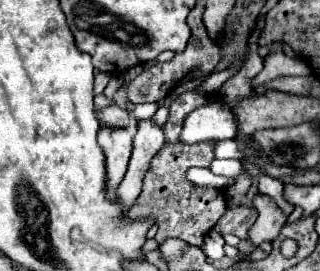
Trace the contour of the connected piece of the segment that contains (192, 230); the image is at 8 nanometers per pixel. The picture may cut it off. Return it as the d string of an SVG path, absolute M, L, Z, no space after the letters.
M194 90L184 92L176 96L176 100L170 104L168 122L164 124L166 144L164 148L152 158L152 164L144 176L144 188L134 206L128 210L128 218L140 220L140 218L154 218L160 226L160 232L156 234L156 242L162 244L166 238L180 238L188 244L194 244L198 248L204 246L206 234L214 228L218 218L226 212L226 198L222 190L210 188L210 186L196 186L186 180L186 170L190 166L208 166L214 158L212 142L200 142L200 144L180 144L180 128L184 122L184 116L192 112L194 108L208 102L208 96L202 96Z

